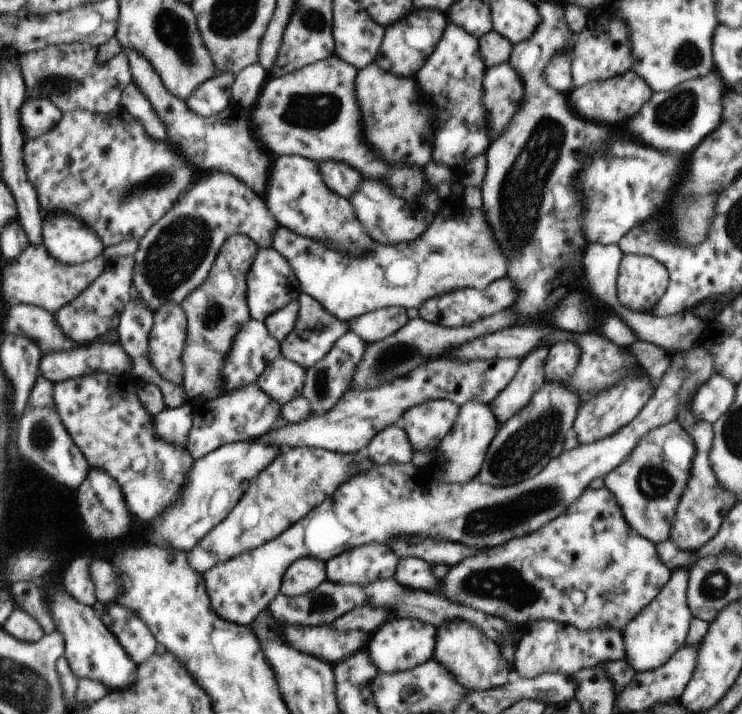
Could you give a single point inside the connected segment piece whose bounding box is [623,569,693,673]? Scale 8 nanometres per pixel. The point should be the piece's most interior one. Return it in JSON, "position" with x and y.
{"position":[650,639]}

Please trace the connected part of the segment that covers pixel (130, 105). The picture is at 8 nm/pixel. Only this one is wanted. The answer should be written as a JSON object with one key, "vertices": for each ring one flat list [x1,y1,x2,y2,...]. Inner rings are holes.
{"vertices":[[130,84,121,97,121,106,124,106,134,118,138,118,145,127,146,134,154,138,156,142,167,138,166,126,160,121,156,110,152,108,150,100,144,96,144,92,138,88,138,84]]}

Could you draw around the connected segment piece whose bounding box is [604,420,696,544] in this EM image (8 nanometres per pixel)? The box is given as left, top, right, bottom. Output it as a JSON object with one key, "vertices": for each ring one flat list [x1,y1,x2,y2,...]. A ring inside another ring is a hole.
{"vertices":[[672,420,647,432,626,460,604,476,604,486,616,498,626,522,654,544,666,540,670,534,672,518,690,478,694,456,694,439,679,422]]}

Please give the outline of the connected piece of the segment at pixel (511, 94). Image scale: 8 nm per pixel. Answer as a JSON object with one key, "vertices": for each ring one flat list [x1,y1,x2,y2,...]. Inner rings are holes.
{"vertices":[[509,62,488,68,483,76,482,104,490,112,490,142,498,140,508,128,512,116,516,114,524,94,518,74,510,68]]}

